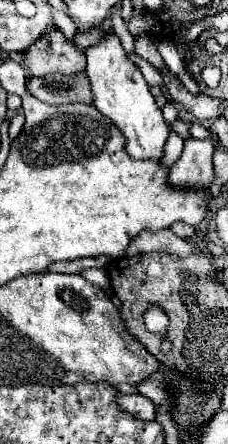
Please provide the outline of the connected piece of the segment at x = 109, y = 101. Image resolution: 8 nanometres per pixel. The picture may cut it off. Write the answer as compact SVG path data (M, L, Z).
M105 34L101 42L93 44L85 52L87 56L87 78L91 80L93 106L107 118L111 118L127 138L127 152L133 158L161 158L163 146L169 136L169 126L163 120L155 98L149 92L145 78L141 76L137 64L133 64L121 46L117 34Z

